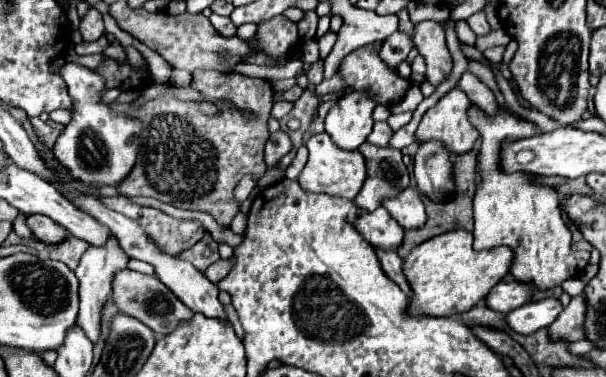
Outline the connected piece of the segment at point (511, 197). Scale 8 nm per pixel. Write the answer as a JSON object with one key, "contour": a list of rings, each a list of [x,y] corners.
{"contour":[[[471,107],[469,117],[481,135],[481,161],[479,175],[481,185],[477,187],[473,207],[475,207],[475,229],[473,229],[473,249],[483,251],[491,247],[507,245],[513,251],[513,263],[509,273],[521,283],[533,283],[539,291],[553,289],[565,279],[579,277],[585,265],[589,264],[590,252],[572,250],[568,241],[572,233],[562,219],[559,209],[559,193],[553,187],[531,183],[525,173],[505,175],[499,167],[499,151],[503,139],[523,139],[537,133],[537,125],[519,119],[503,109],[497,117],[487,117],[479,107]]]}

